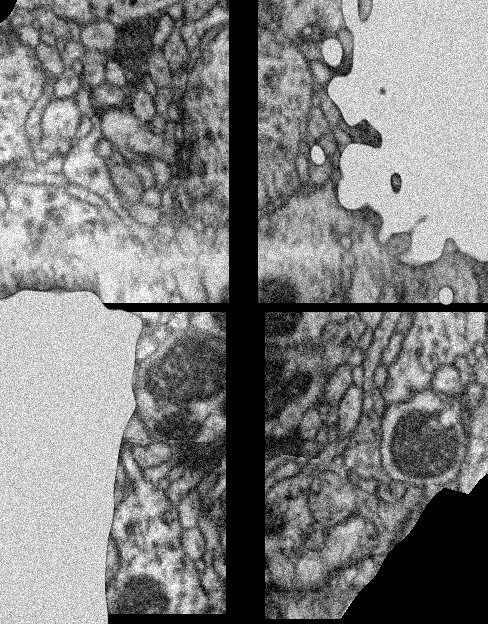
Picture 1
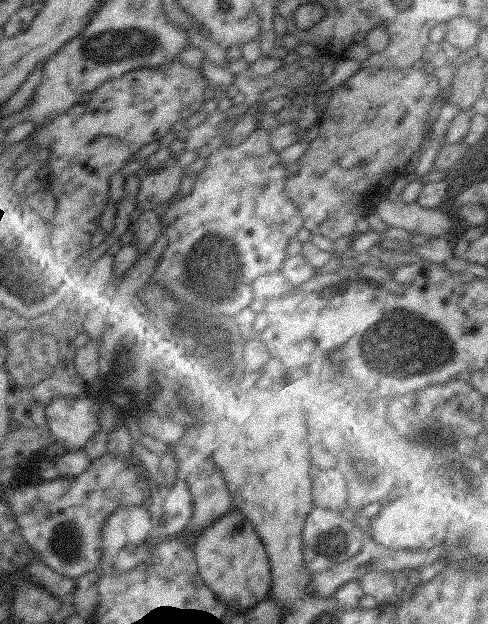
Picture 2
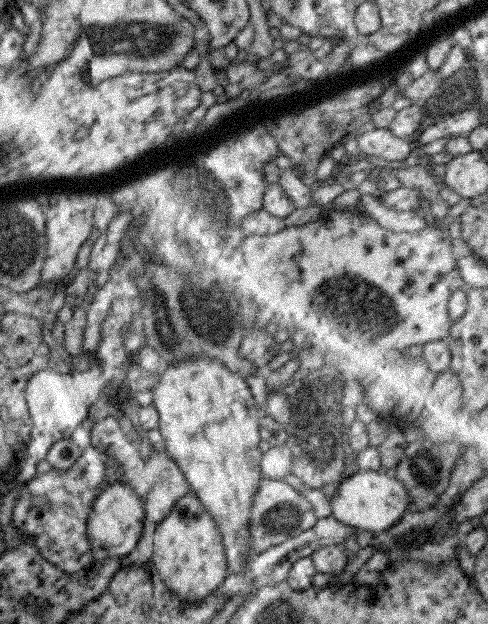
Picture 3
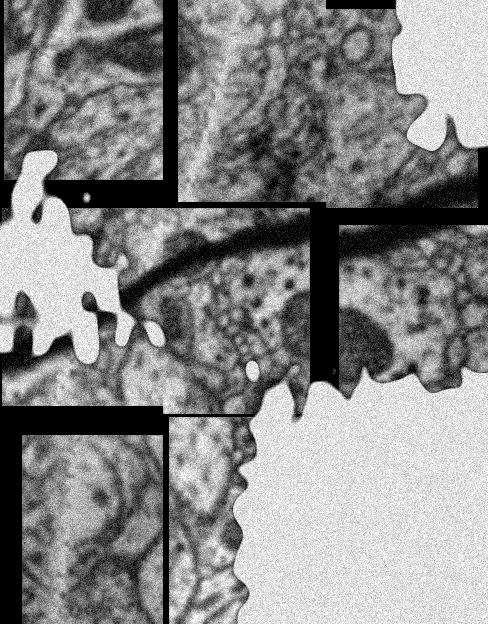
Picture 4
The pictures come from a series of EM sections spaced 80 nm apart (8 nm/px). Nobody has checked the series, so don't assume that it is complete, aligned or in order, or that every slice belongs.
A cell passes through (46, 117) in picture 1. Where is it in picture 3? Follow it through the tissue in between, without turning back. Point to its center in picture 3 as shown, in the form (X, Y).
(468, 176)

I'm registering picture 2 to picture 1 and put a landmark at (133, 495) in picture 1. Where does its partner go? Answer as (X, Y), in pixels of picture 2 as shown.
(149, 467)

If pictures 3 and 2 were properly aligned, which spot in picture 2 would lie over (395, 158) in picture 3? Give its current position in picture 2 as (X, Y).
(416, 229)

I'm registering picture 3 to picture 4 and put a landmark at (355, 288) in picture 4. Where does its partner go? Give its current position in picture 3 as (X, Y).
(354, 253)

